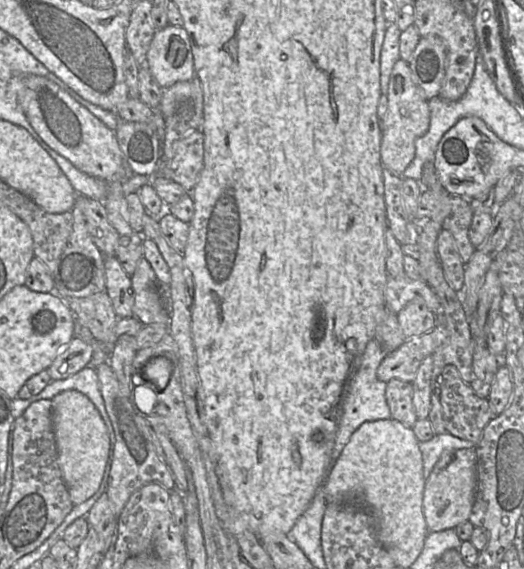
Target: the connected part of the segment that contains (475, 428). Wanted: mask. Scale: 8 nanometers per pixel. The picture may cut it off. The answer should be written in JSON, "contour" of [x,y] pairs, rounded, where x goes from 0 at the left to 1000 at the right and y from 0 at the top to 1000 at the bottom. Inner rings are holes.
{"contour":[[[853,641],[842,650],[840,707],[851,757],[882,773],[912,779],[924,752],[941,735],[933,705],[931,699],[912,698],[903,684],[882,668],[872,647],[865,641]]]}

